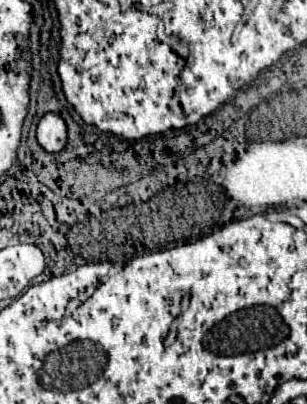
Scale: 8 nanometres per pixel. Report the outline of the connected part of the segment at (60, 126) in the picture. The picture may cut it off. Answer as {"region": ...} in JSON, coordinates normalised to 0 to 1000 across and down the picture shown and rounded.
{"region":[[[150,280],[124,304],[117,339],[124,339],[124,354],[150,374],[163,374],[163,379],[202,374],[215,364],[215,354],[221,354],[215,300],[189,280]]]}

